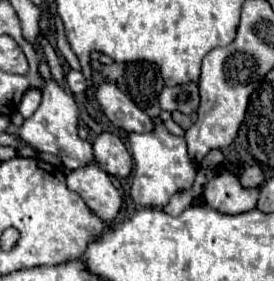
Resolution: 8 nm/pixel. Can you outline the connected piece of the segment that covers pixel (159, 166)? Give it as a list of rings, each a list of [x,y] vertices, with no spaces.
[[[152,118],[154,128],[150,132],[128,136],[130,152],[134,158],[134,180],[130,186],[130,196],[140,206],[164,208],[168,200],[184,190],[190,190],[196,178],[196,166],[186,152],[186,140],[180,136],[172,136],[160,118]]]

